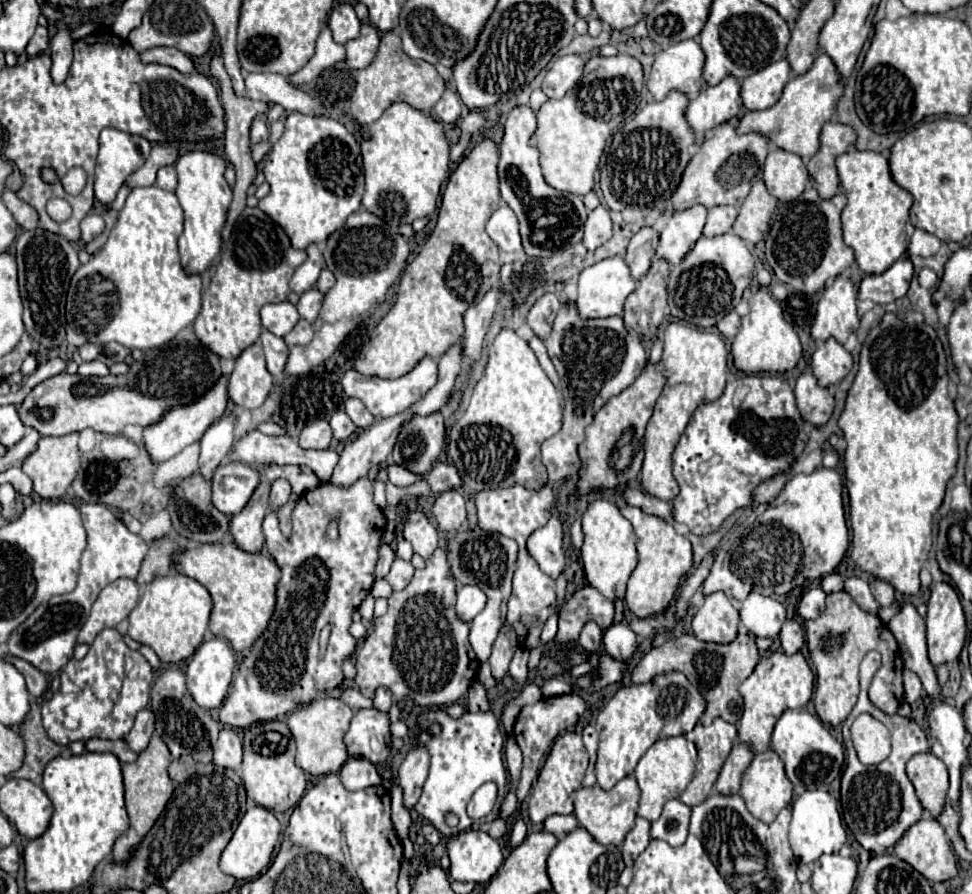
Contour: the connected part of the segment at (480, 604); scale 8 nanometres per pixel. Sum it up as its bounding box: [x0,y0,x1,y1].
[457,586,485,622]

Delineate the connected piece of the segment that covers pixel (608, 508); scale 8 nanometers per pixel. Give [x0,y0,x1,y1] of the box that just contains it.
[581,500,637,602]

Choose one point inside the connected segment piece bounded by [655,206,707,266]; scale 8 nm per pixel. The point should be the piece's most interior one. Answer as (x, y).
(684, 228)

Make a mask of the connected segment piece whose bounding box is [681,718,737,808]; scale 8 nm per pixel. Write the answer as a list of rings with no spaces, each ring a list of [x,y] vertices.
[[[715,718],[711,726],[703,726],[700,722],[686,734],[688,740],[695,742],[699,750],[699,760],[695,766],[695,776],[681,794],[681,802],[687,806],[701,804],[709,792],[713,790],[713,784],[717,780],[717,774],[721,766],[725,764],[725,758],[729,756],[735,740],[737,740],[737,728],[735,724],[725,722],[723,718]]]

